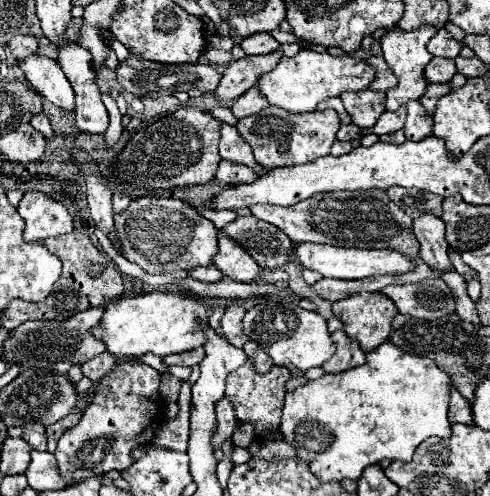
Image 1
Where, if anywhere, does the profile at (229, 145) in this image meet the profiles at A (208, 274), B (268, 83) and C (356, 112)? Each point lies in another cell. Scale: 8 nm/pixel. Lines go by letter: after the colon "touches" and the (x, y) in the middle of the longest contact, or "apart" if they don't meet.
A: apart
B: apart
C: apart

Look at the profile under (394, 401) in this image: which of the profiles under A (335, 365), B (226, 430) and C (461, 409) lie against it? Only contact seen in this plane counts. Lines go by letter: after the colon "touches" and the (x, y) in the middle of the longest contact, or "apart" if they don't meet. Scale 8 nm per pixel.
A: touches (348, 369)
B: apart
C: touches (448, 405)

